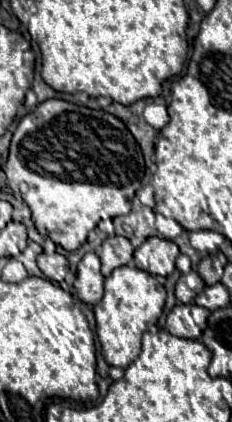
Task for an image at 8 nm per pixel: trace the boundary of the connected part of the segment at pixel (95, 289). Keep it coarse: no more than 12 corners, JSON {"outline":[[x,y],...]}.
{"outline":[[88,252],[74,280],[78,298],[100,302],[100,258]]}

